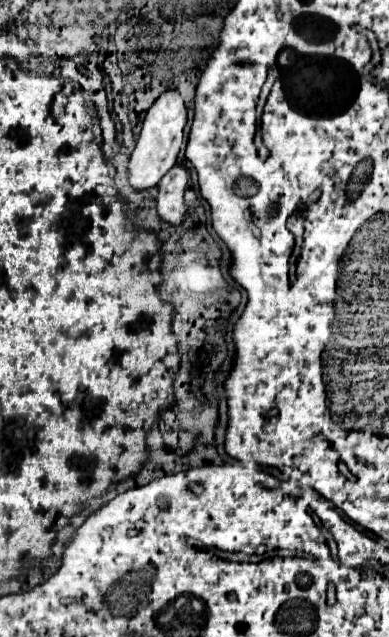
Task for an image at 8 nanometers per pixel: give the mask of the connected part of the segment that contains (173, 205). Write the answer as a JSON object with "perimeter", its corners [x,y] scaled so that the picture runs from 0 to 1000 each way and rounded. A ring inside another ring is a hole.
{"perimeter":[[[468,261],[437,264],[437,270],[406,289],[411,301],[401,311],[406,336],[437,352],[468,352],[483,323],[473,323],[473,298],[483,295],[483,273]]]}

